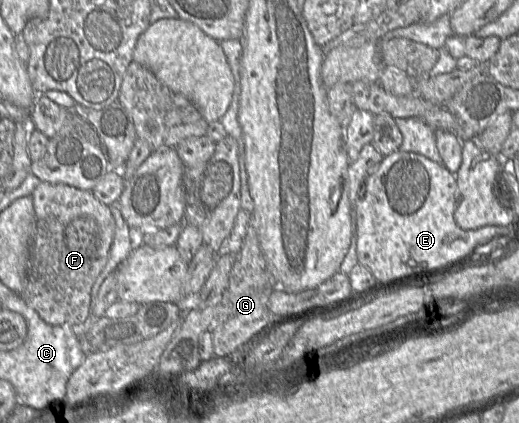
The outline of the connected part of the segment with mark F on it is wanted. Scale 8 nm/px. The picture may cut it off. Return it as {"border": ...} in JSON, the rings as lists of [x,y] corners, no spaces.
{"border":[[[40,182],[31,197],[36,219],[26,287],[19,295],[50,325],[82,325],[91,313],[91,289],[107,263],[114,237],[115,221],[110,207],[95,198],[91,191],[61,183]]]}

